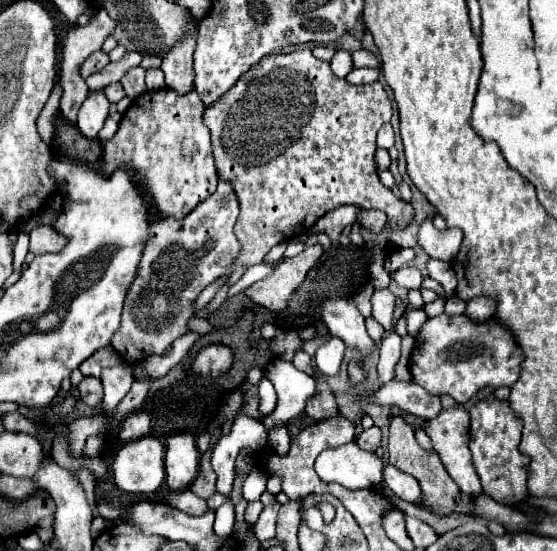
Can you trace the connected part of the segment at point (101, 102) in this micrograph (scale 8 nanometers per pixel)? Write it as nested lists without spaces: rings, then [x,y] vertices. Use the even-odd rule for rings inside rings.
[[[91,92],[79,108],[77,128],[87,138],[97,138],[97,132],[103,128],[103,122],[109,114],[109,100],[103,92]]]

